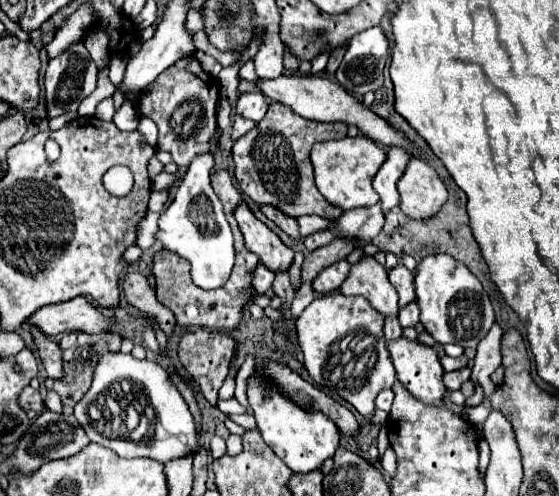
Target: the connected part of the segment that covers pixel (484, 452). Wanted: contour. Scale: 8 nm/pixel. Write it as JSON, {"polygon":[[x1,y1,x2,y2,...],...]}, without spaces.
{"polygon":[[482,439,479,442,479,470,483,475,483,479,485,478,486,469,490,460,490,449,488,443]]}

